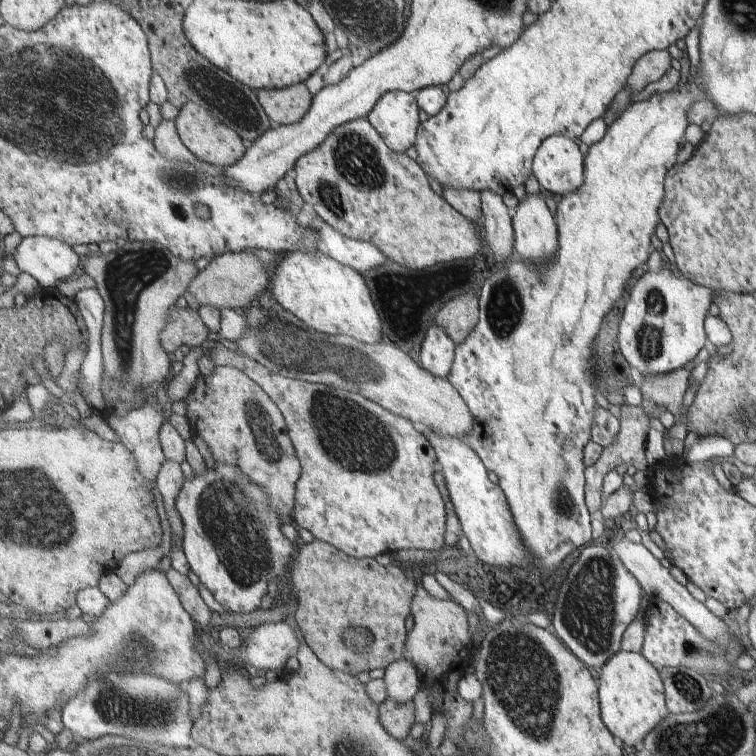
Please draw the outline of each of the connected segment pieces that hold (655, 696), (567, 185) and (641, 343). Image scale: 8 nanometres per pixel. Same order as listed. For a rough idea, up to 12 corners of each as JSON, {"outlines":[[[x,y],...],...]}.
{"outlines":[[[619,651],[598,670],[600,711],[635,746],[669,715],[660,670]],[[546,138],[533,174],[559,200],[583,186],[579,144]],[[649,270],[618,341],[634,378],[671,372],[705,344],[718,290]]]}

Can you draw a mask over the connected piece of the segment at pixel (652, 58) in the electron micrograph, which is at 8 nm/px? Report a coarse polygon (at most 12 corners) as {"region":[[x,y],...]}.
{"region":[[666,50],[635,62],[628,88],[643,93],[670,67]]}

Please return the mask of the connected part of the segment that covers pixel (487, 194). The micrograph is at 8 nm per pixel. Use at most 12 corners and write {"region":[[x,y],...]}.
{"region":[[497,191],[482,194],[484,238],[499,268],[517,257],[514,224]]}

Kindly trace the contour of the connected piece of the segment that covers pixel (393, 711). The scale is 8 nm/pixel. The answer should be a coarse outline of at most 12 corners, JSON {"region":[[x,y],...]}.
{"region":[[389,697],[380,704],[380,719],[397,740],[409,741],[417,722],[413,701]]}

